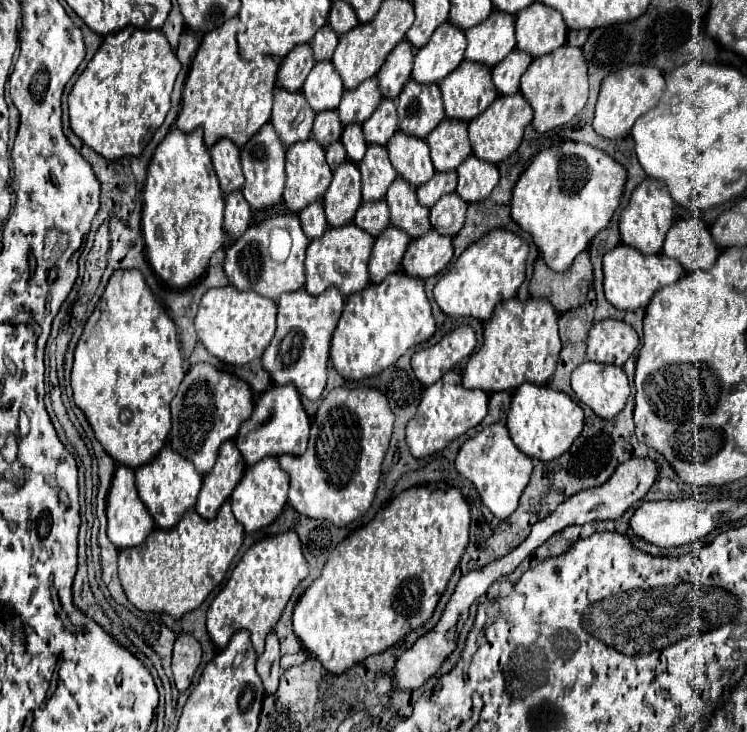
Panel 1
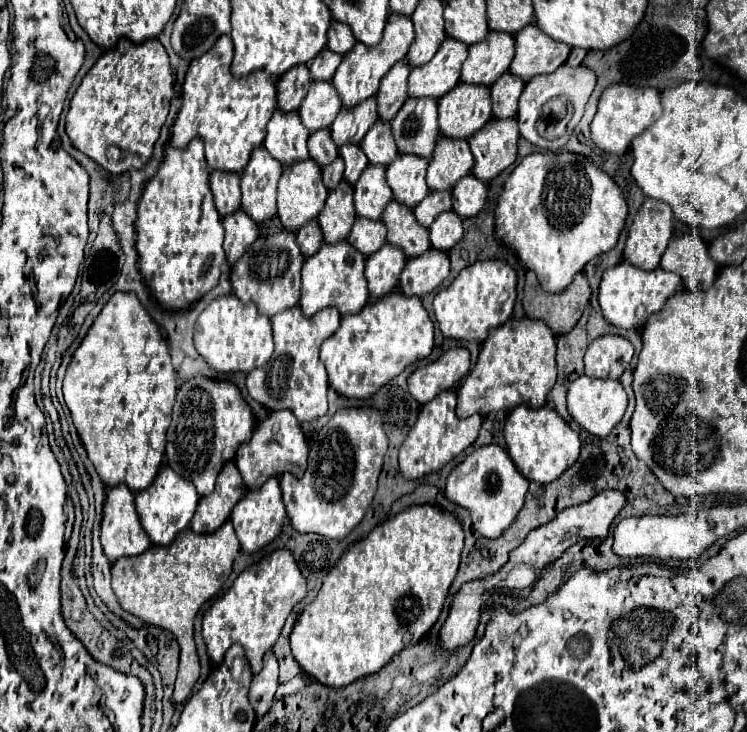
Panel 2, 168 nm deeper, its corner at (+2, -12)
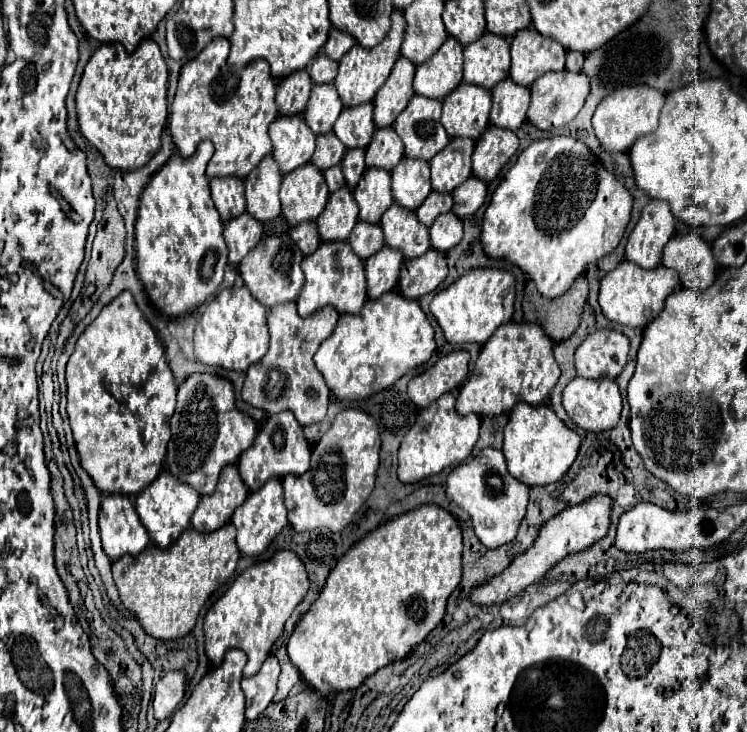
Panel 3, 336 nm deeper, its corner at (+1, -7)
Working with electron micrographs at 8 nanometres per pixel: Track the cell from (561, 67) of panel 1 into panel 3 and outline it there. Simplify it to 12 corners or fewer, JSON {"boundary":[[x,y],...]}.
{"boundary":[[566,69],[536,79],[528,121],[542,131],[568,125],[590,83]]}

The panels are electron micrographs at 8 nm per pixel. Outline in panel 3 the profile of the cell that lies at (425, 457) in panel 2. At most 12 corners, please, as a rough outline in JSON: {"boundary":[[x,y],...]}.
{"boundary":[[456,393],[420,411],[398,449],[398,479],[416,483],[462,463],[480,419]]}

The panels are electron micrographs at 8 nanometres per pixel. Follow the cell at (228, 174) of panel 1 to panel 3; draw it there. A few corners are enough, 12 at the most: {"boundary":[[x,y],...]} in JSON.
{"boundary":[[240,177],[210,179],[210,193],[222,221],[244,213]]}

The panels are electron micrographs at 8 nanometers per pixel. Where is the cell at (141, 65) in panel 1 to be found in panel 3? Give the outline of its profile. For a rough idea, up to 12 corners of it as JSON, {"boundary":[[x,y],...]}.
{"boundary":[[102,43],[76,91],[78,129],[108,167],[160,151],[158,43]]}

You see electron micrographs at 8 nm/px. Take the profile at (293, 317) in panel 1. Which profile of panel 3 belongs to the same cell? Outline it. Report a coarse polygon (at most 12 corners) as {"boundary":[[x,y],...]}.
{"boundary":[[268,311],[270,349],[242,397],[300,425],[326,417],[330,389],[314,353],[338,311]]}

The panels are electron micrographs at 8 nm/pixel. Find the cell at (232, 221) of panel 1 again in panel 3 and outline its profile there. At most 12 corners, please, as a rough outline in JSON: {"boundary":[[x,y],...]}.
{"boundary":[[242,213],[224,223],[236,267],[260,243],[262,223]]}

